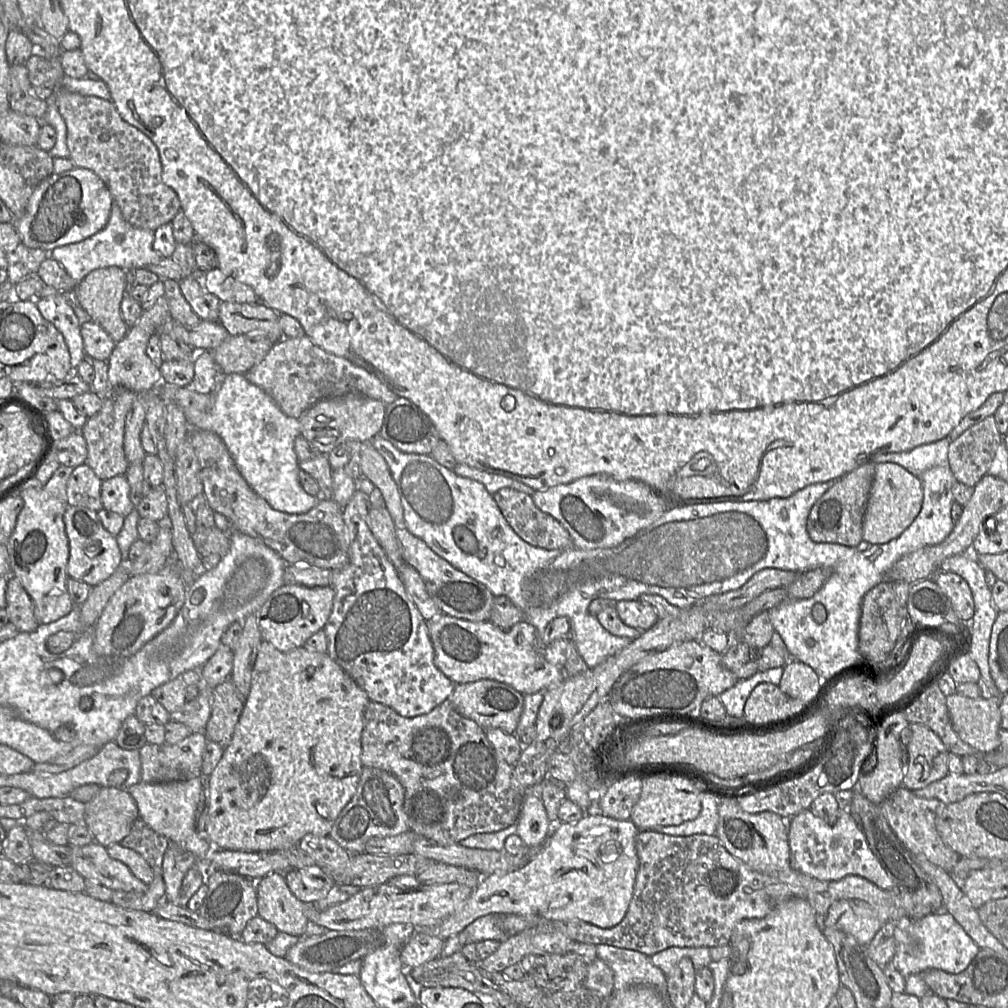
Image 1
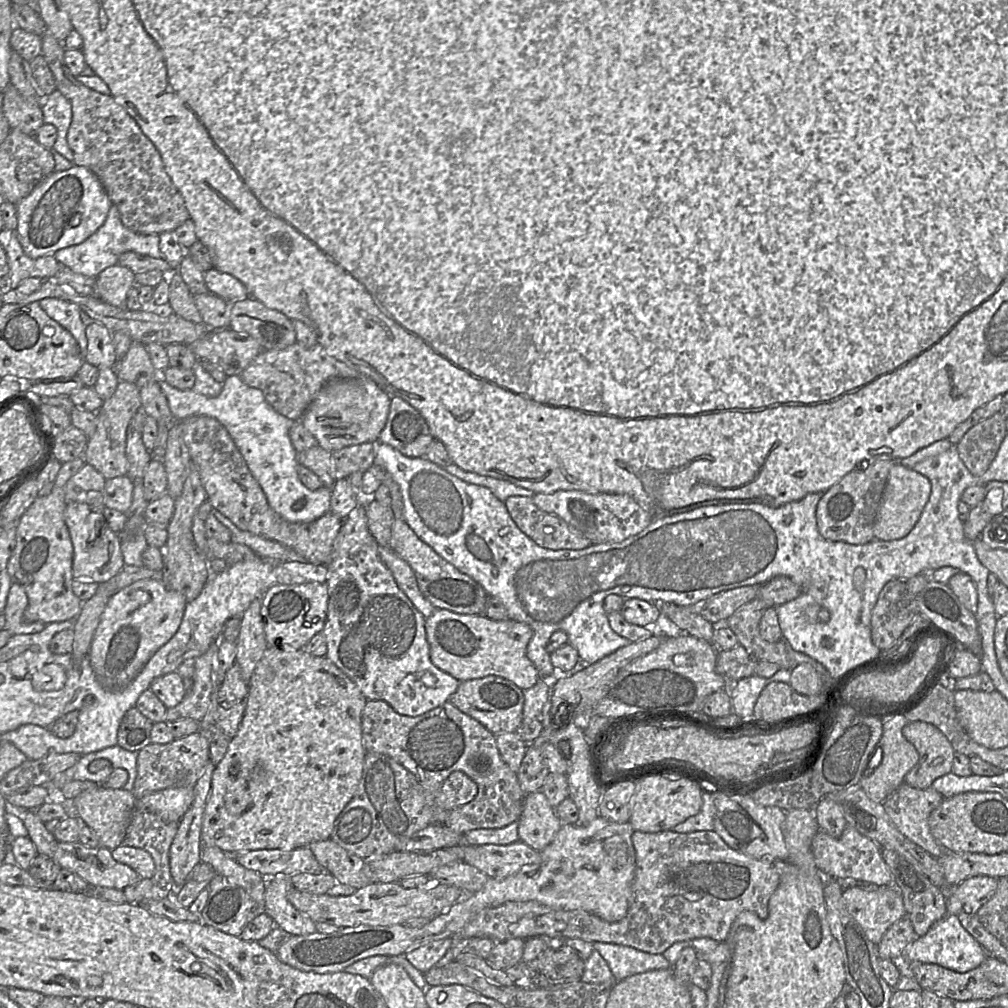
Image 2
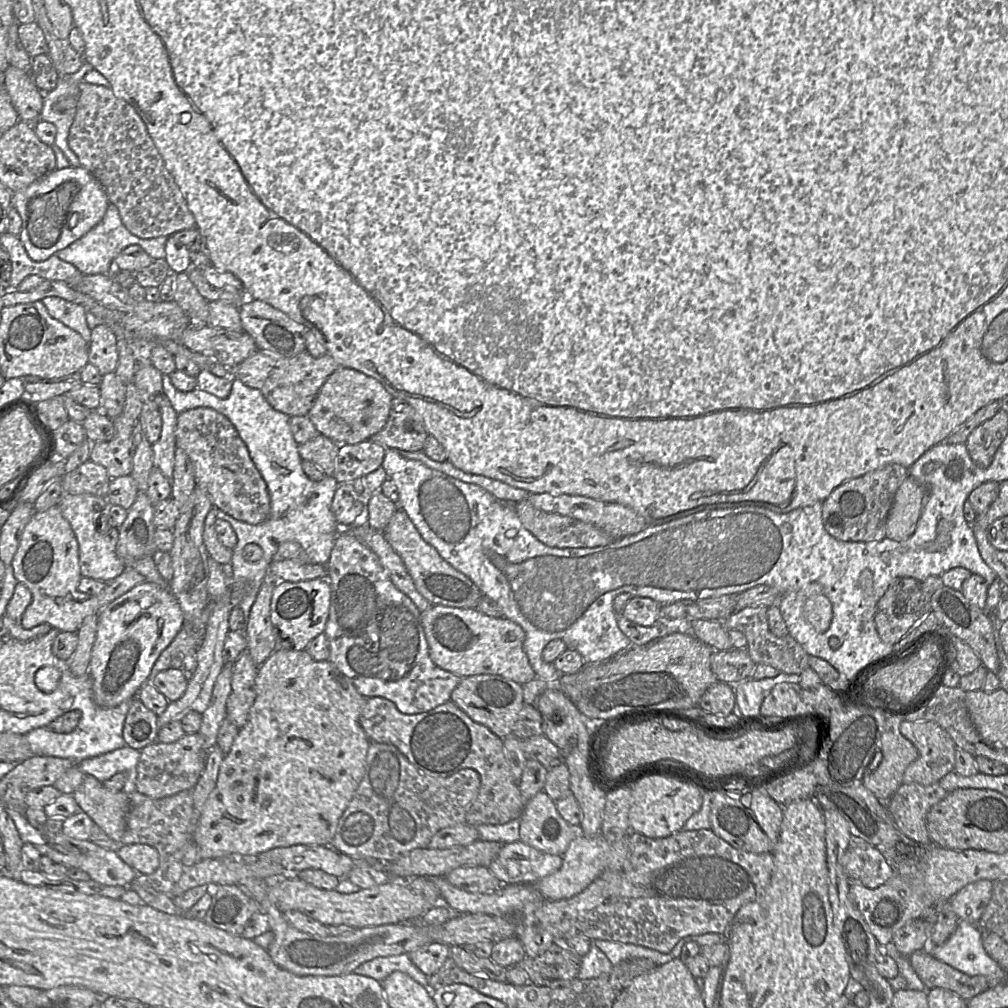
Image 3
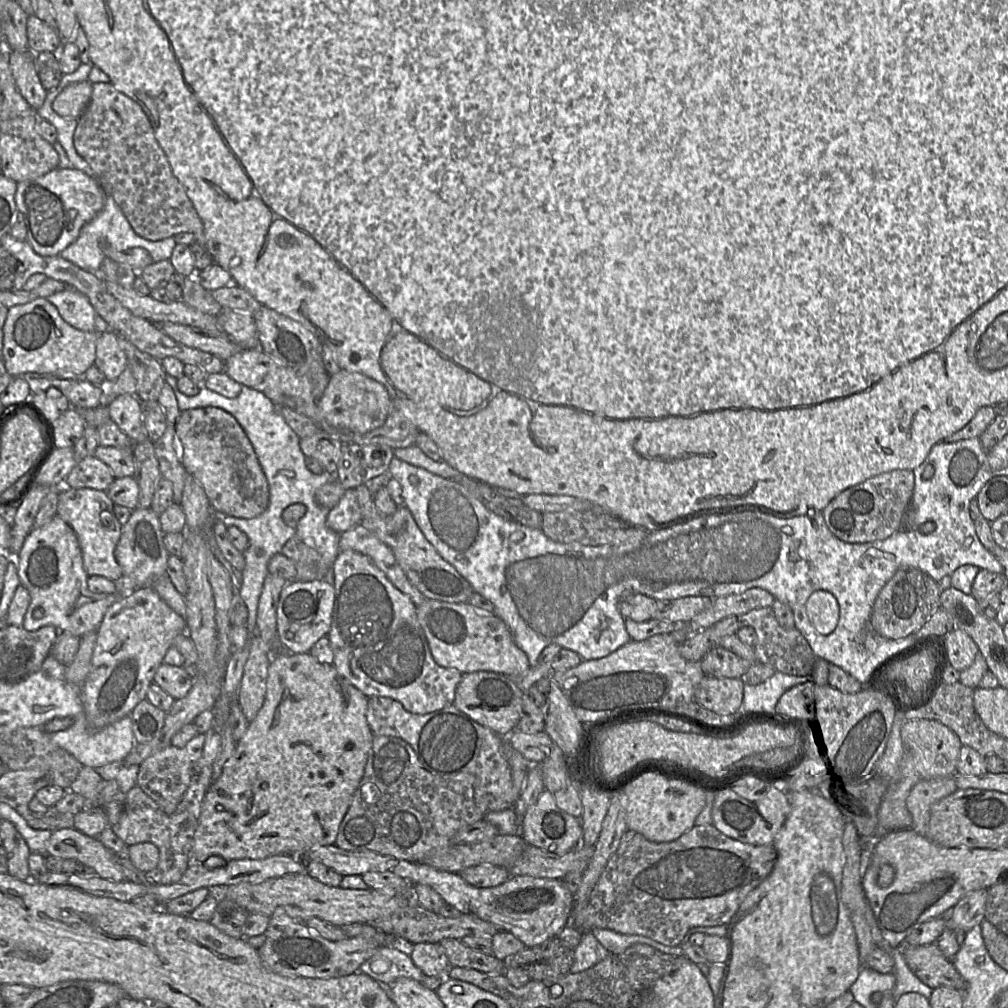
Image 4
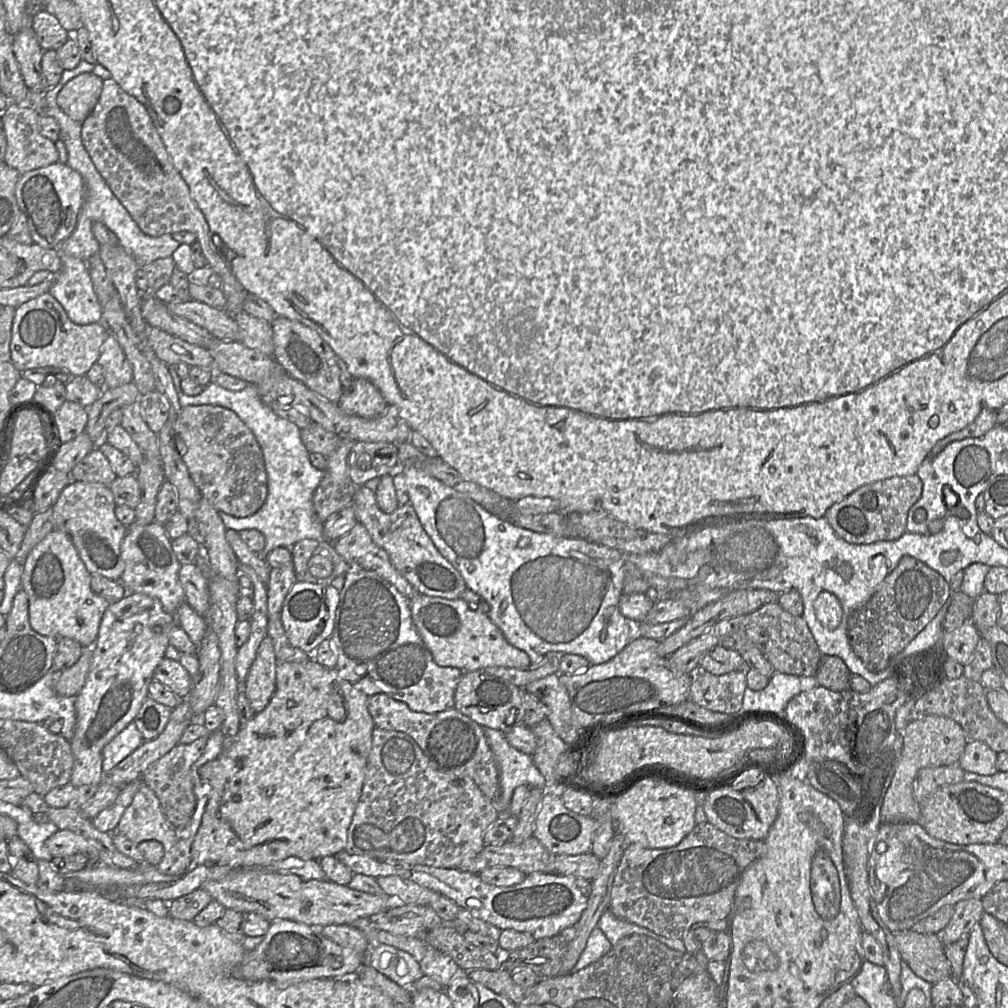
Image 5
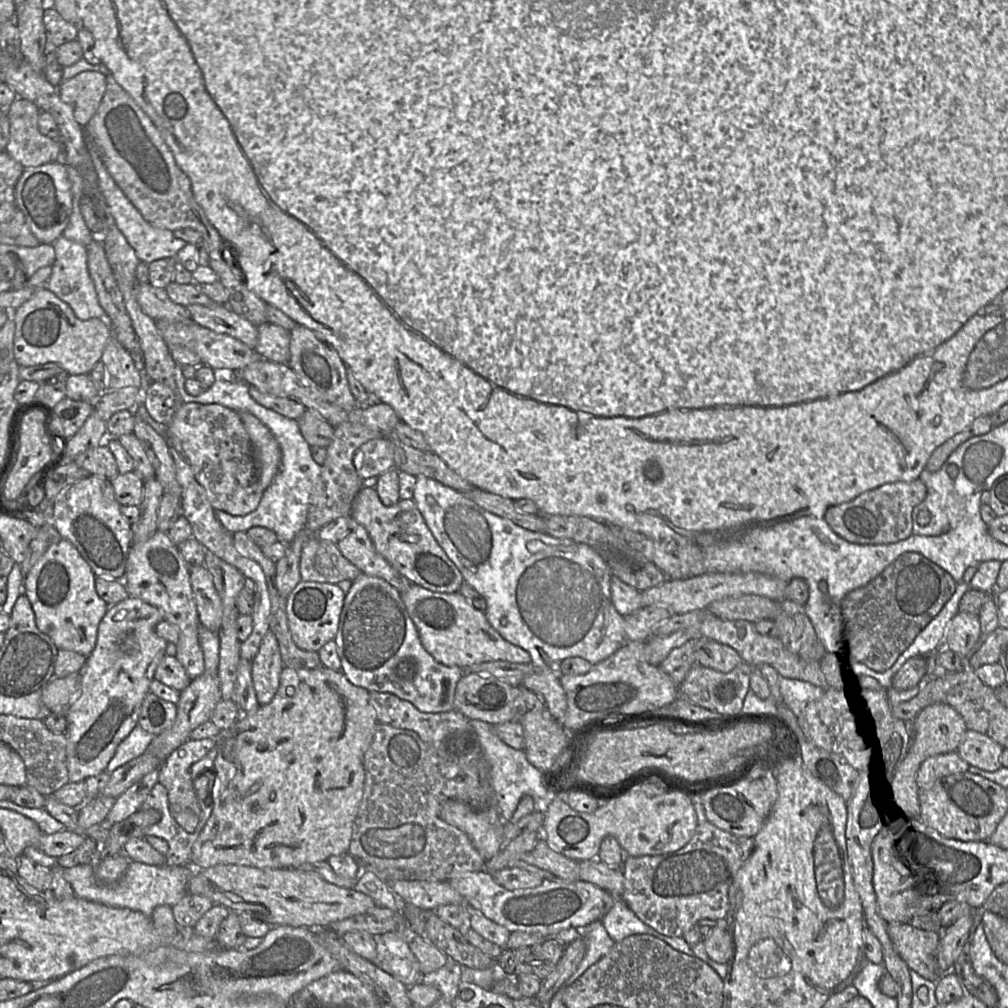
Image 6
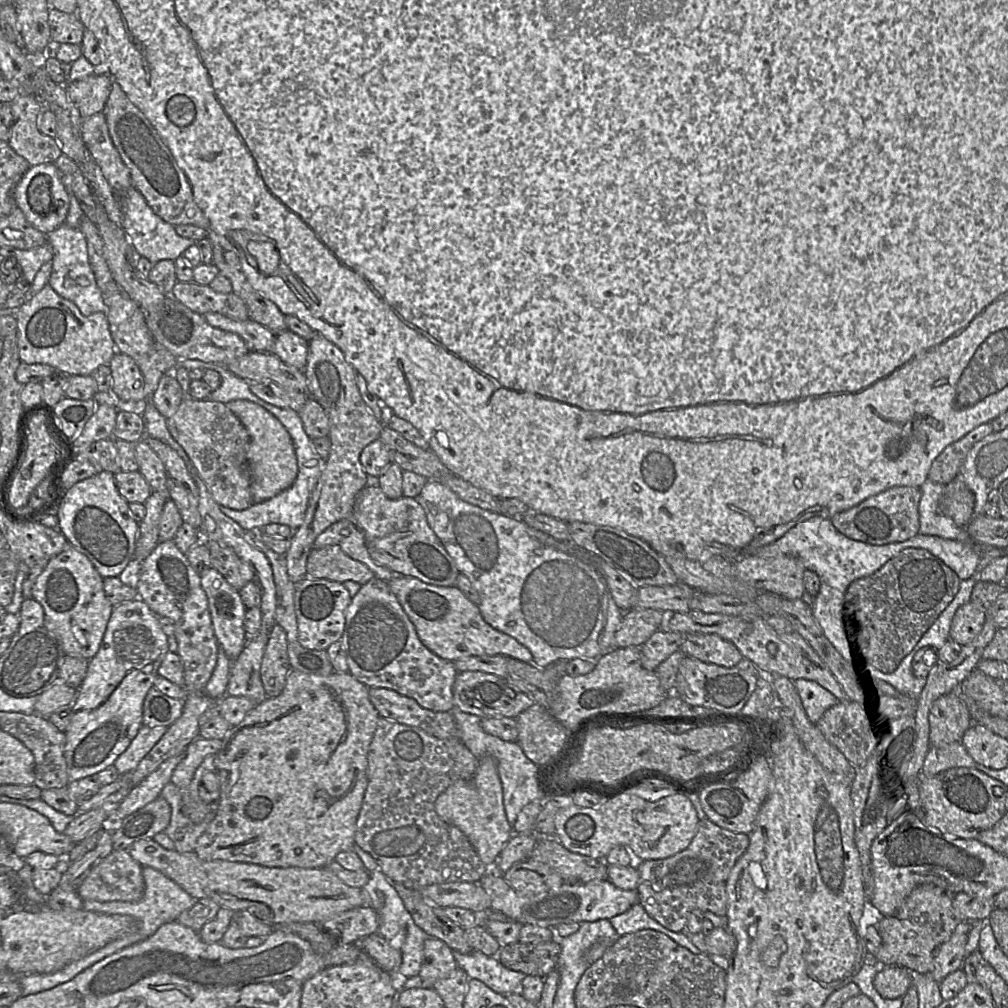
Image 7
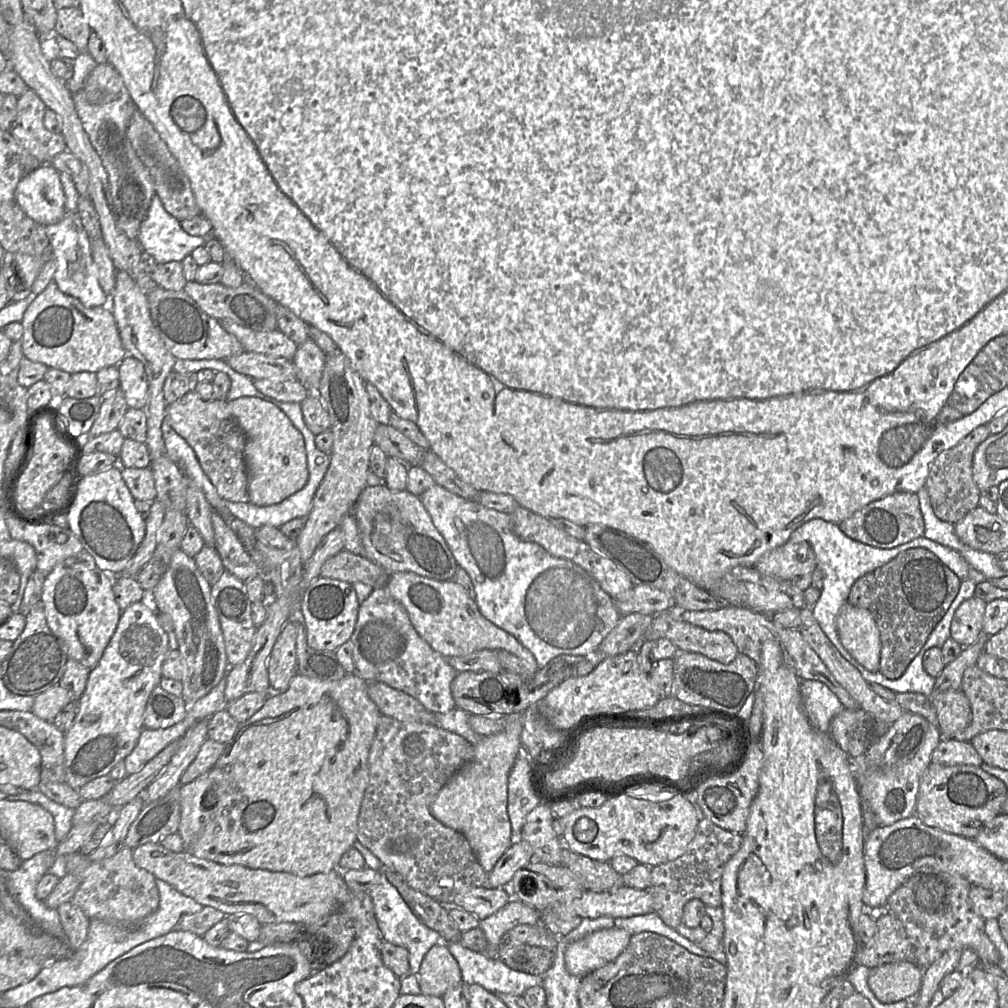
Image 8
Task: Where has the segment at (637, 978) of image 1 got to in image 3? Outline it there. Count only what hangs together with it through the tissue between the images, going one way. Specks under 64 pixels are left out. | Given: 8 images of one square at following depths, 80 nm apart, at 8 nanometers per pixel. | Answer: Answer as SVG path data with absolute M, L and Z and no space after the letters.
M601 939L591 940L606 955L612 965L631 958L647 958L657 966L670 962L673 957L671 953L662 953L657 950L646 948L635 944L627 944Z

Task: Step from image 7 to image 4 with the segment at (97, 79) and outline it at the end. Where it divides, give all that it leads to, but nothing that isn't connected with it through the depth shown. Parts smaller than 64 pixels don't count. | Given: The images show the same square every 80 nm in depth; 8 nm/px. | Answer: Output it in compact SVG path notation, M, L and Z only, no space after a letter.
M88 80L66 86L53 101L53 110L65 118L78 118L87 108L92 95L92 83Z

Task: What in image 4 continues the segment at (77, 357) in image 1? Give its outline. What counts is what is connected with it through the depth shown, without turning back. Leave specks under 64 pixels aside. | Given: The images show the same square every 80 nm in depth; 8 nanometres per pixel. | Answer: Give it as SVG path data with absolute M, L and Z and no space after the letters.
M67 287L46 298L69 325L85 332L95 331L95 309L89 299L77 290Z

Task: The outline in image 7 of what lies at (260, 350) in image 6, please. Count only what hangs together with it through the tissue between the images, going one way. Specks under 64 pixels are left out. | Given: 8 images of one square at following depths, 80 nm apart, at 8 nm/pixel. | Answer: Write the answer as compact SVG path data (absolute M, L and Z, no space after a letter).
M286 329L275 333L271 353L287 365L303 371L307 362L308 341Z

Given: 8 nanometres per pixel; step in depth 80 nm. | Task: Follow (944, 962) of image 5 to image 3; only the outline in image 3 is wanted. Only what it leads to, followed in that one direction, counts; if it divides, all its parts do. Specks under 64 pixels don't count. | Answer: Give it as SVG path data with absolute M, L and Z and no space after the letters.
M926 949L914 951L908 960L927 990L947 989L966 1001L1000 984L998 978L967 975L936 959Z

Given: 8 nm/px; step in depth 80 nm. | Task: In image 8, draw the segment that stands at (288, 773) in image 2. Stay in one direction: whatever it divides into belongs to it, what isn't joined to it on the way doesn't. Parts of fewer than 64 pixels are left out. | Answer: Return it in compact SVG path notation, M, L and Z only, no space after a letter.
M297 673L291 680L289 688L287 691L283 693L272 693L270 690L270 695L266 700L265 704L248 720L243 723L239 723L239 727L237 729L236 734L232 738L232 740L226 744L225 750L222 755L219 757L214 767L208 771L209 783L206 789L206 792L211 788L213 791L217 792L217 804L214 808L214 813L211 816L208 823L205 825L203 832L199 836L199 838L194 842L194 844L187 849L190 849L192 853L202 859L214 861L224 865L242 865L248 868L253 869L266 869L272 872L288 872L294 875L305 877L310 876L316 873L327 873L333 869L337 869L339 866L340 859L342 855L347 852L349 849L354 848L354 843L357 841L357 833L358 833L358 818L360 814L360 809L362 805L362 801L364 798L365 791L369 785L370 779L370 769L369 769L369 753L371 745L374 741L377 727L379 724L379 719L381 713L377 707L377 705L372 701L368 694L368 683L363 678L361 678L357 673L346 674L342 679L336 681L325 681L319 680L316 678L311 678L300 673Z

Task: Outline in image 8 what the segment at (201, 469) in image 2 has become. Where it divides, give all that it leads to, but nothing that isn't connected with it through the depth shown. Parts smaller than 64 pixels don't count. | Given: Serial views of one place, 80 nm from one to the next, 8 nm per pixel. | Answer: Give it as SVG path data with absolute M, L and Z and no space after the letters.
M191 390L167 406L167 422L193 448L199 463L219 496L230 502L249 502L244 461L246 436L225 400L204 401Z

